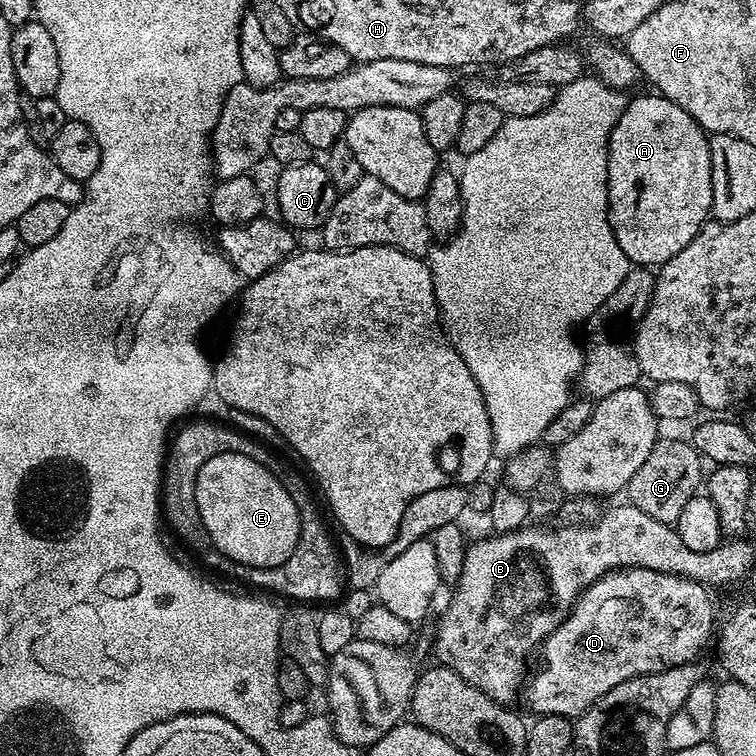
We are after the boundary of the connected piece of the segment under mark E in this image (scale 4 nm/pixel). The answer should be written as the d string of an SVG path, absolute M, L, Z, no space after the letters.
M223 452L202 462L195 497L213 549L234 562L248 567L276 568L296 549L300 515L294 498L290 498L286 486L269 468L246 453Z

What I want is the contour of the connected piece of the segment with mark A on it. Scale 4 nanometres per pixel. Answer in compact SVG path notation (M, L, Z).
M659 94L629 99L608 139L608 217L622 254L636 266L659 266L699 234L712 211L709 137L699 122Z

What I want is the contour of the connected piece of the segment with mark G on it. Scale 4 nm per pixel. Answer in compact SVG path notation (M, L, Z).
M661 439L654 450L650 450L650 458L642 462L638 474L630 478L626 489L627 503L650 514L650 518L658 518L658 522L675 525L678 514L682 514L682 506L686 506L686 502L690 502L690 498L697 495L701 487L700 464L702 465L700 453L687 439Z

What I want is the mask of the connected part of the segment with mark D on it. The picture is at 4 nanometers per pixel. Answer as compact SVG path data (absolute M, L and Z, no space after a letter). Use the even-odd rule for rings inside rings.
M649 568L608 572L595 580L542 645L544 665L526 684L533 713L575 718L630 678L693 663L714 636L708 592L698 582Z

